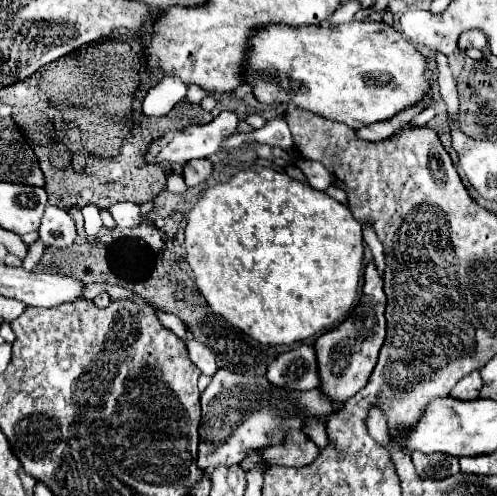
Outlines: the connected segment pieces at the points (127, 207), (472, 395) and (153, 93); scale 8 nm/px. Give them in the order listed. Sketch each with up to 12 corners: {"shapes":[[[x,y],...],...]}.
{"shapes":[[[119,203],[109,209],[119,227],[141,225],[139,205]],[[479,371],[463,377],[451,391],[451,397],[473,401],[481,391]],[[163,77],[145,97],[147,117],[167,115],[187,93],[179,77]]]}

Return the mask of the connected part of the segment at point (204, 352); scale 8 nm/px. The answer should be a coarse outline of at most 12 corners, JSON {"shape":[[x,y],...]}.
{"shape":[[197,339],[187,341],[189,359],[201,373],[213,375],[217,361]]}

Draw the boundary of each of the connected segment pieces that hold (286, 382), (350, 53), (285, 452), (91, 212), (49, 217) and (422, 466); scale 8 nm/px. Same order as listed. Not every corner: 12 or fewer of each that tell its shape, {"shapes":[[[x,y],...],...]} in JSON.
{"shapes":[[[309,345],[281,353],[267,381],[289,391],[319,385]],[[387,23],[269,25],[245,81],[351,129],[433,95]],[[299,429],[283,445],[263,449],[269,465],[303,467],[317,445]],[[95,205],[81,209],[85,217],[85,231],[97,237],[103,229],[99,209]],[[49,205],[39,235],[47,247],[67,249],[77,227],[65,209]],[[413,453],[417,475],[443,479],[459,473],[459,459]]]}

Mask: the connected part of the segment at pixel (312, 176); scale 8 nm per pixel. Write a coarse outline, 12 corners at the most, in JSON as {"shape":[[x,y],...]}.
{"shape":[[301,159],[299,167],[313,189],[327,191],[331,175],[319,161]]}

